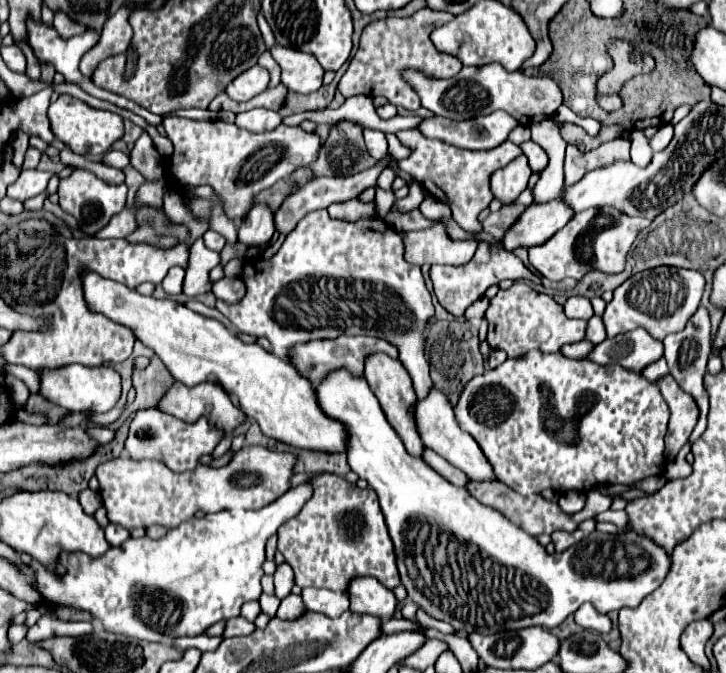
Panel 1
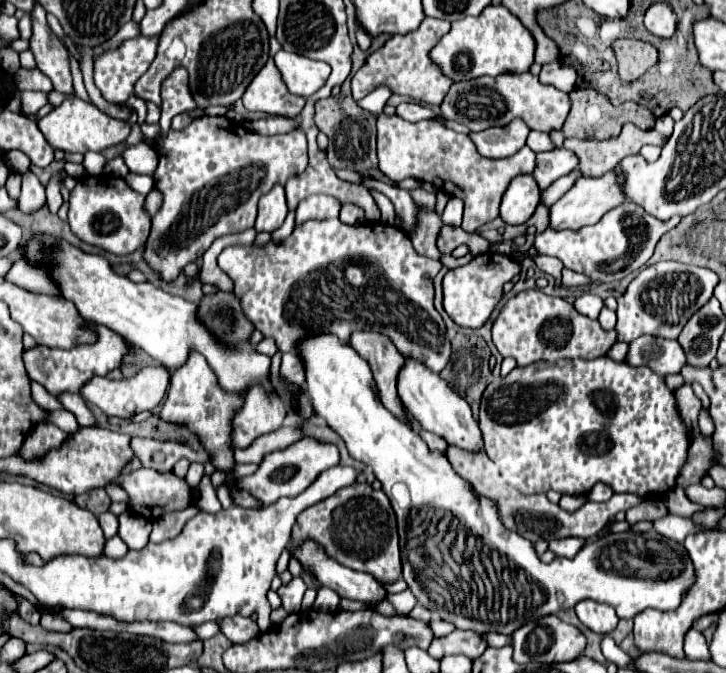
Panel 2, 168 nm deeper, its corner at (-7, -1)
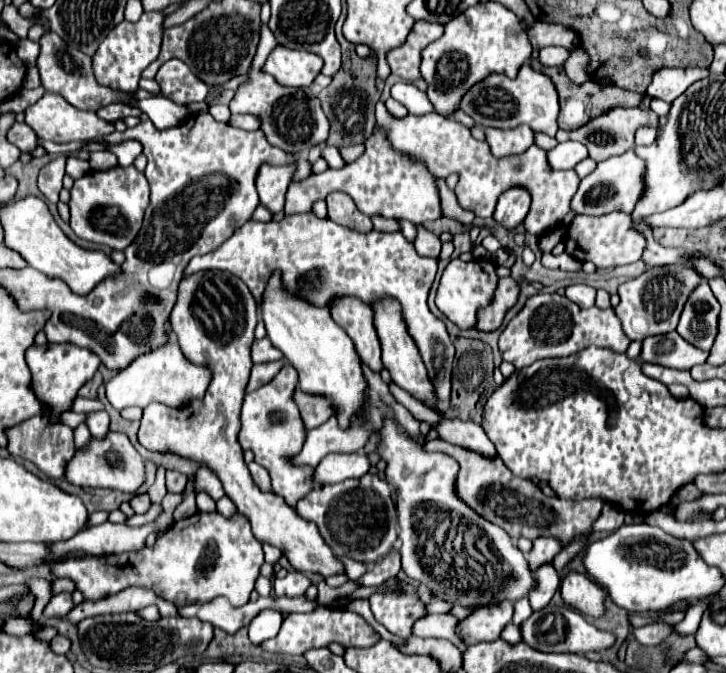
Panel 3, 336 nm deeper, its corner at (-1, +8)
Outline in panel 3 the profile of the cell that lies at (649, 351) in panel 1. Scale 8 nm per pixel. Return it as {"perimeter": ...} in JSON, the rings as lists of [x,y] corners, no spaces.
{"perimeter":[[[677,331],[645,337],[641,347],[643,363],[657,363],[671,369],[691,369],[697,363],[707,361],[707,353],[689,345]]]}

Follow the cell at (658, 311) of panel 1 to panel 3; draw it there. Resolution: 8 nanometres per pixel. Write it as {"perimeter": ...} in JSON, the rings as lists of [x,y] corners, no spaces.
{"perimeter":[[[663,265],[663,267],[649,267],[639,277],[621,283],[617,291],[621,303],[615,307],[615,315],[619,317],[625,335],[629,339],[643,341],[649,335],[661,335],[673,331],[677,327],[683,305],[687,303],[689,295],[701,281],[703,275],[691,265],[675,265],[673,269],[669,265]]]}

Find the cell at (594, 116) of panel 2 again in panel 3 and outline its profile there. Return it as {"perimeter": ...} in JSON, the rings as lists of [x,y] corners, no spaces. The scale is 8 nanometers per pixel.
{"perimeter":[[[531,59],[531,67],[549,75],[553,79],[555,87],[557,87],[559,105],[561,105],[559,129],[577,129],[577,127],[593,121],[595,117],[599,117],[601,113],[611,111],[613,107],[639,107],[641,101],[643,101],[643,95],[639,95],[639,93],[631,93],[631,91],[625,91],[625,89],[619,89],[619,87],[601,87],[595,81],[585,81],[585,83],[577,85],[577,83],[569,81],[563,67],[541,67],[541,63],[537,59]]]}

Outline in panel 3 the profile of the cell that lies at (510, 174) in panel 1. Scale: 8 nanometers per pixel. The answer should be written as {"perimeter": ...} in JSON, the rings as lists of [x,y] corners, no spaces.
{"perimeter":[[[511,187],[505,193],[501,193],[497,207],[495,207],[495,221],[507,229],[515,229],[531,207],[531,195],[525,187]]]}

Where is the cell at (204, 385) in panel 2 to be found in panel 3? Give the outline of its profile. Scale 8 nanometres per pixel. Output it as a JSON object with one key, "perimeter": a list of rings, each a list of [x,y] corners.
{"perimeter":[[[201,271],[179,283],[177,303],[171,311],[171,327],[179,339],[183,355],[193,365],[203,365],[211,371],[211,383],[203,399],[191,399],[183,407],[169,407],[165,403],[147,405],[143,409],[139,443],[149,451],[169,451],[207,465],[223,483],[225,495],[235,503],[237,511],[249,519],[253,535],[263,543],[279,547],[297,571],[311,571],[323,577],[345,575],[345,565],[323,541],[317,525],[299,517],[283,497],[277,497],[271,491],[261,491],[253,483],[243,461],[237,433],[241,429],[239,411],[245,397],[245,385],[253,367],[249,349],[255,325],[257,305],[253,295],[247,285],[229,271]]]}

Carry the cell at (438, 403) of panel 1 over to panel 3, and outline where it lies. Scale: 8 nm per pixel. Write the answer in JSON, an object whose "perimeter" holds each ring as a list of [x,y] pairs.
{"perimeter":[[[389,301],[389,305],[381,305],[381,309],[373,309],[373,311],[375,311],[375,327],[377,327],[377,333],[379,333],[381,351],[383,351],[383,365],[391,373],[393,383],[399,385],[403,391],[407,391],[409,395],[413,395],[427,409],[435,411],[437,415],[443,415],[445,409],[439,409],[439,405],[437,405],[439,401],[437,401],[435,385],[429,379],[429,373],[427,373],[427,369],[421,361],[421,355],[419,355],[419,349],[417,349],[415,341],[409,337],[409,333],[405,329],[403,317],[397,313],[397,305],[393,305],[393,301]]]}

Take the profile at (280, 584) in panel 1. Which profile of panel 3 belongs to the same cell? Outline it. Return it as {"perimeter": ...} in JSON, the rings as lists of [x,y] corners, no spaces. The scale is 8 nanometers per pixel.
{"perimeter":[[[291,571],[283,579],[275,579],[273,589],[277,597],[301,597],[309,585],[311,581],[303,573]]]}

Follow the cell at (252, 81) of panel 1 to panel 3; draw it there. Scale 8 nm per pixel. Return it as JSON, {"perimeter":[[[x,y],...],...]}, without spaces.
{"perimeter":[[[263,25],[261,27],[261,41],[257,47],[257,55],[253,59],[251,71],[247,75],[247,81],[241,83],[239,89],[235,91],[235,97],[229,103],[229,109],[231,109],[231,113],[259,115],[261,117],[261,129],[267,135],[271,145],[285,149],[289,153],[297,153],[297,155],[307,153],[309,147],[325,143],[325,137],[329,131],[329,121],[327,121],[327,117],[319,105],[319,99],[315,99],[309,89],[289,89],[289,87],[277,85],[277,81],[273,81],[273,77],[263,73],[265,57],[275,47],[277,47],[277,39],[269,31],[269,27]]]}

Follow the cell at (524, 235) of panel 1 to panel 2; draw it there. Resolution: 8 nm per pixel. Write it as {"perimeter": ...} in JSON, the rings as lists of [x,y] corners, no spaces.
{"perimeter":[[[617,166],[611,172],[599,176],[599,178],[579,178],[577,184],[561,198],[557,200],[549,212],[551,212],[551,228],[555,230],[579,230],[583,226],[591,226],[595,222],[599,222],[599,218],[603,218],[603,214],[607,214],[609,210],[613,210],[613,206],[619,206],[623,202],[627,202],[627,196],[623,194],[623,186],[625,184],[625,174],[623,170]]]}

